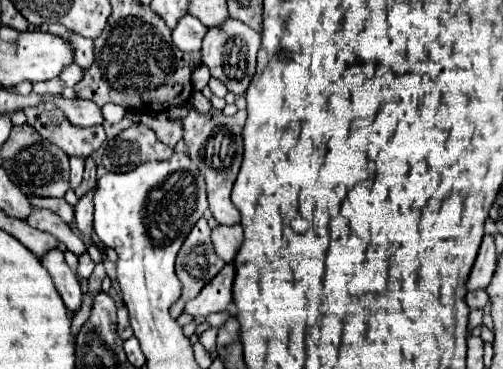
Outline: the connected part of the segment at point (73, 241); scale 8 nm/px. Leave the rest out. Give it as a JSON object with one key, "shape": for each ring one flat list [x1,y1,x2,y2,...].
{"shape":[[34,207,30,217,26,217,26,223,34,229,52,233,54,237,58,237,58,241,68,247,68,251,72,251,74,255,82,255,86,253,86,243,80,235,72,233,72,229,68,227,68,223,64,223,56,213,50,213,48,209,38,209]]}

